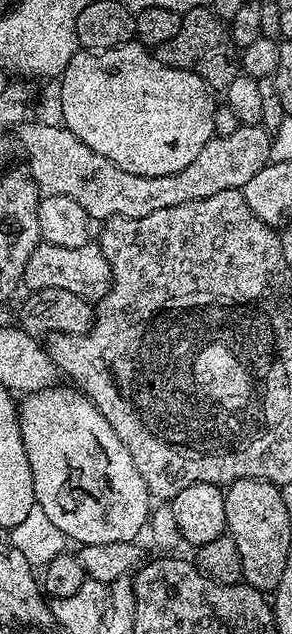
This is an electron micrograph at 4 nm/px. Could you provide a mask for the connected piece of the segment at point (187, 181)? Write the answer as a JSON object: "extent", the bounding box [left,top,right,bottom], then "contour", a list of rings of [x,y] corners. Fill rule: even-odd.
{"extent":[17,121,272,221],"contour":[[[26,121],[17,128],[18,143],[26,154],[25,166],[30,172],[31,179],[42,195],[63,195],[72,197],[72,201],[89,213],[91,220],[105,221],[113,219],[115,215],[120,217],[148,217],[148,213],[156,213],[156,209],[168,209],[172,205],[182,205],[188,201],[196,201],[204,197],[212,197],[212,193],[220,193],[224,189],[241,189],[245,187],[260,169],[266,166],[272,155],[272,135],[261,125],[239,125],[236,133],[227,135],[215,135],[200,149],[200,154],[192,165],[180,169],[180,173],[172,173],[164,177],[144,177],[136,173],[128,173],[117,167],[112,161],[100,157],[84,141],[80,141],[65,126],[52,128],[35,121]]]}

